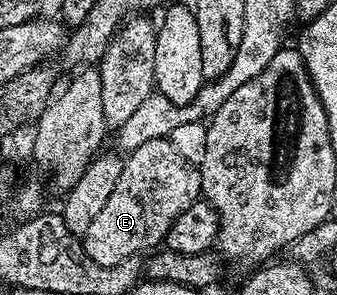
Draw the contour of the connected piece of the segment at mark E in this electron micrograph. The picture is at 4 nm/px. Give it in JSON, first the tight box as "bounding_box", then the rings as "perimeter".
{"bounding_box":[82,137,200,266],"perimeter":[[[171,137],[146,140],[146,144],[134,148],[124,158],[122,176],[118,176],[118,185],[115,186],[114,193],[107,198],[102,212],[94,216],[94,224],[90,224],[90,228],[86,228],[82,235],[86,256],[99,266],[113,266],[127,258],[143,255],[143,250],[151,251],[159,247],[167,239],[170,224],[174,224],[174,220],[178,220],[178,216],[189,210],[200,197],[200,168],[190,164],[186,156],[178,153]]]}

